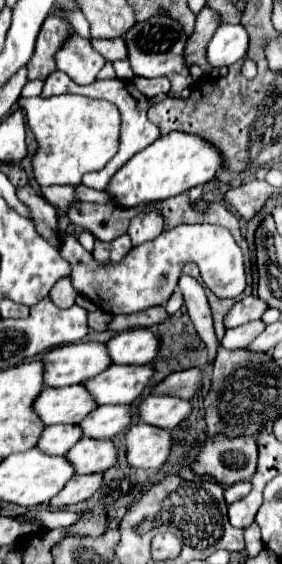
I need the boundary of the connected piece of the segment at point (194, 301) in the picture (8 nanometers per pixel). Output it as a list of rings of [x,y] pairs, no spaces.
[[[182,275],[180,277],[180,291],[184,293],[184,305],[192,323],[194,323],[194,329],[206,341],[208,359],[212,363],[216,357],[216,337],[214,337],[214,329],[212,329],[212,315],[210,315],[210,307],[206,301],[206,295],[204,295],[204,287],[194,277]]]

